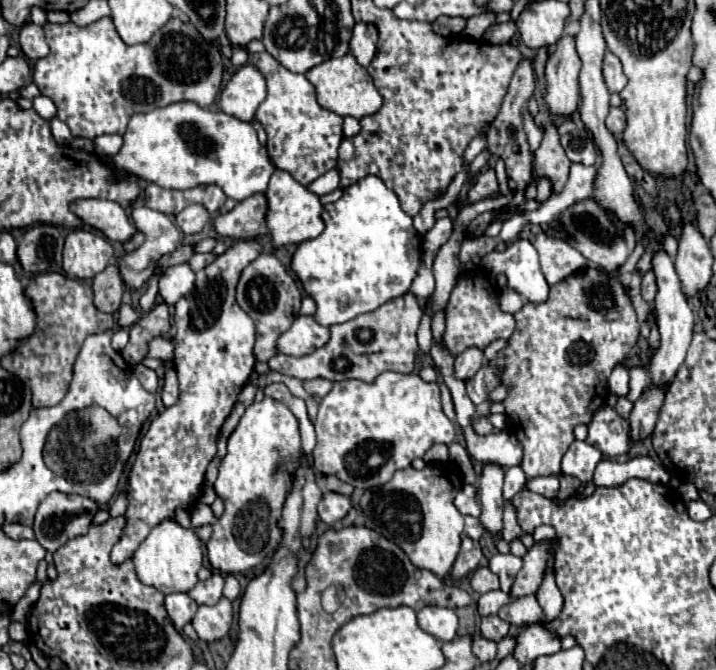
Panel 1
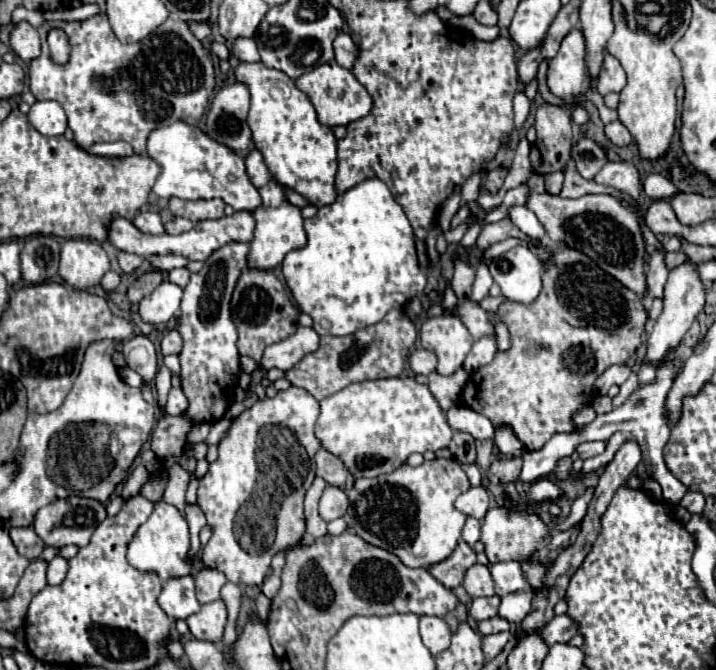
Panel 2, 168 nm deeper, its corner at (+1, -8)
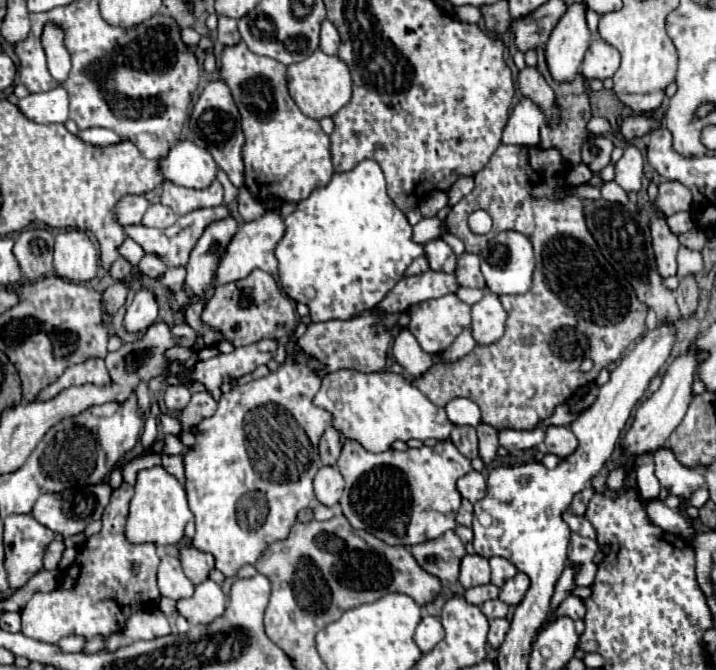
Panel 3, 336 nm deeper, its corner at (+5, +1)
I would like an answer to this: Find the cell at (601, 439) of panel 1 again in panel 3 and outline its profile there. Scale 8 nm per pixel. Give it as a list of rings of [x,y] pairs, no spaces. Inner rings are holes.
[[[547,426],[543,446],[547,452],[557,454],[559,458],[565,458],[577,448],[577,438],[567,426]]]

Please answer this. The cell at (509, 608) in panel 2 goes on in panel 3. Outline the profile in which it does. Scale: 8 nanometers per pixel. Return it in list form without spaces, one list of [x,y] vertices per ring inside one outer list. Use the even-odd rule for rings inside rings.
[[[517,572],[515,578],[507,580],[501,588],[499,600],[503,600],[505,604],[519,604],[525,596],[525,592],[529,590],[529,578],[523,572]]]

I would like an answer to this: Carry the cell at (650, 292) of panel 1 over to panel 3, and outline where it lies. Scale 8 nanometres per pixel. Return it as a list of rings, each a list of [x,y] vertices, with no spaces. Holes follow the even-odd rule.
[[[659,216],[651,222],[651,236],[653,236],[653,250],[657,258],[657,268],[663,278],[677,274],[677,248],[679,240],[669,230],[667,218]]]

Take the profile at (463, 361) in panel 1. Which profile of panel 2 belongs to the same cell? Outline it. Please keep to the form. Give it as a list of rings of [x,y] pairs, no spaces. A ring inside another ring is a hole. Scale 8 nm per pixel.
[[[481,337],[479,341],[473,343],[467,359],[463,361],[463,369],[465,369],[467,373],[477,371],[479,367],[491,363],[493,357],[495,357],[495,353],[497,353],[497,343],[495,343],[495,339],[493,339],[493,337]]]

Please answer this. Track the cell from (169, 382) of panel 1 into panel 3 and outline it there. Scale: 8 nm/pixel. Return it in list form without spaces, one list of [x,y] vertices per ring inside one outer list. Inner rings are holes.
[[[187,386],[165,388],[165,404],[169,410],[183,410],[189,400],[191,400],[191,392]]]

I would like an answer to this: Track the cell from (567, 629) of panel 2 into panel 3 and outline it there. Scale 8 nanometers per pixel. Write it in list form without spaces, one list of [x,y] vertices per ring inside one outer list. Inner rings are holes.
[[[569,596],[557,610],[555,610],[555,616],[569,616],[573,620],[579,620],[585,616],[585,606],[583,606],[583,600],[579,596]]]

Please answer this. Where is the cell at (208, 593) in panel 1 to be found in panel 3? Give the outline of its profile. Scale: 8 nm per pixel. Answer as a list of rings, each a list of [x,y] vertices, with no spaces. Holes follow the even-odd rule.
[[[193,546],[179,548],[179,560],[181,560],[181,566],[183,566],[185,576],[193,584],[199,584],[199,582],[207,580],[209,578],[209,570],[215,566],[211,554],[201,552],[201,550],[193,548]]]

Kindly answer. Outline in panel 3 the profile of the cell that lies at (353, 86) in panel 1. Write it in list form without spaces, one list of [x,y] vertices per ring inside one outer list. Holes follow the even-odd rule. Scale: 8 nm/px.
[[[315,50],[309,58],[303,62],[295,62],[287,66],[287,88],[299,110],[315,120],[321,120],[325,116],[333,116],[339,112],[351,98],[351,74],[347,64],[339,56],[323,54],[321,50]]]

